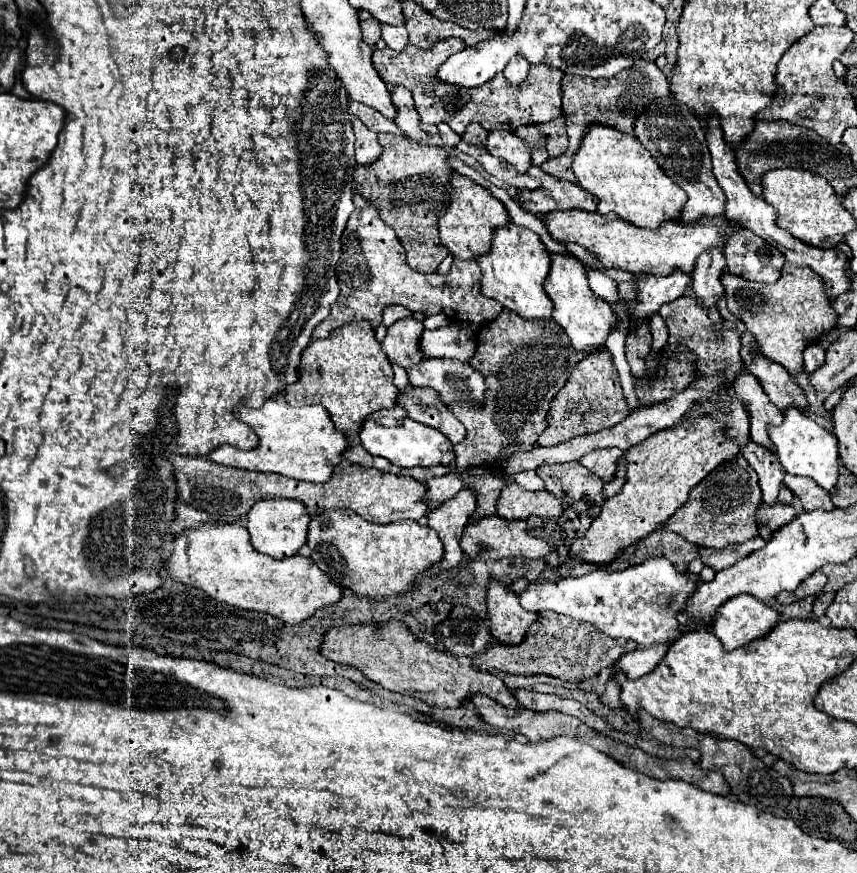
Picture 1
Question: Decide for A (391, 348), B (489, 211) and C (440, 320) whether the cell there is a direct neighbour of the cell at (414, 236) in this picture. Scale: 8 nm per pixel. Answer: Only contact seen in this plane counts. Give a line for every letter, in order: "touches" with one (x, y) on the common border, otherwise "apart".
A: apart
B: touches (443, 211)
C: apart

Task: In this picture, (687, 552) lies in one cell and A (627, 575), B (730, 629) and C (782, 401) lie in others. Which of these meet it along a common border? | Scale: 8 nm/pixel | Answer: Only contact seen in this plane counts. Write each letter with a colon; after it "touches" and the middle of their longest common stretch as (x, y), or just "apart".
A: touches (644, 560)
B: apart
C: apart

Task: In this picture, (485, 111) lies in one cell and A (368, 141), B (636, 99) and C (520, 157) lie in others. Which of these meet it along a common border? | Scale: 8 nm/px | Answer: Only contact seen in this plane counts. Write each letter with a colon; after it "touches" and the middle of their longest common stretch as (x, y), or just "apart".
A: apart
B: touches (561, 95)
C: touches (502, 129)

